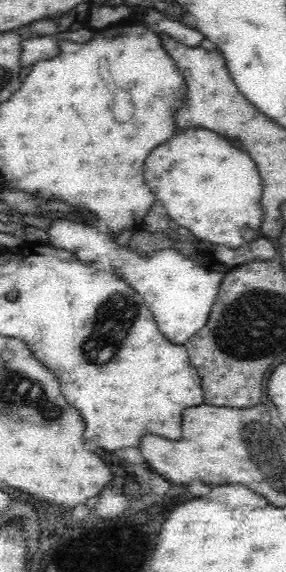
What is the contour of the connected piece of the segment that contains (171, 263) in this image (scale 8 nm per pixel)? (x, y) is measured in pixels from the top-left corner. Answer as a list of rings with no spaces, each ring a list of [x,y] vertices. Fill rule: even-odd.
[[[56,219],[44,230],[48,236],[46,245],[51,250],[72,252],[82,265],[102,264],[106,272],[118,276],[136,293],[140,293],[146,305],[156,315],[159,330],[168,341],[176,344],[186,343],[188,337],[204,327],[220,284],[230,270],[228,266],[216,265],[217,260],[212,257],[188,257],[171,246],[154,249],[150,253],[136,253],[134,249],[118,245],[108,235],[98,233],[96,227],[86,227],[68,219]]]

